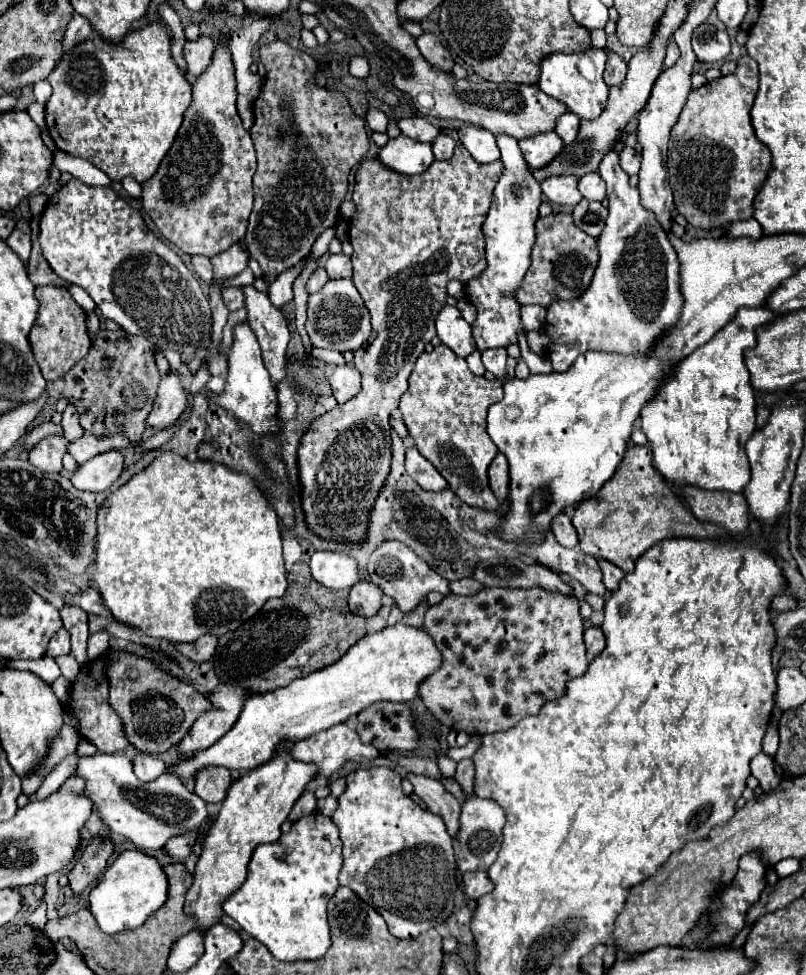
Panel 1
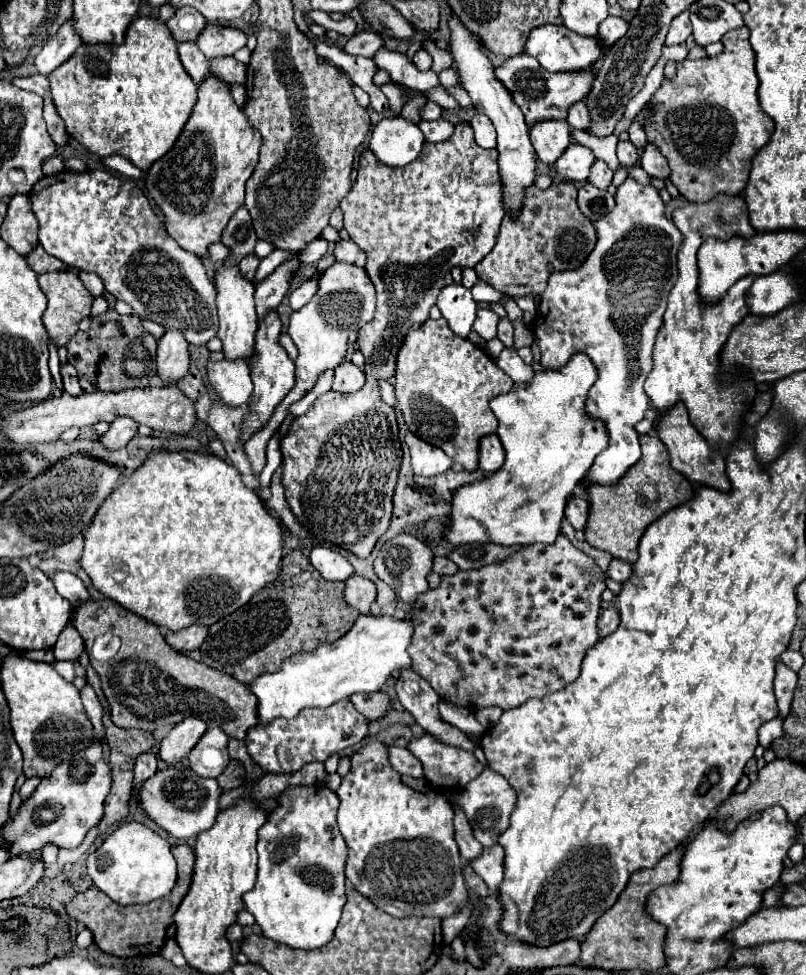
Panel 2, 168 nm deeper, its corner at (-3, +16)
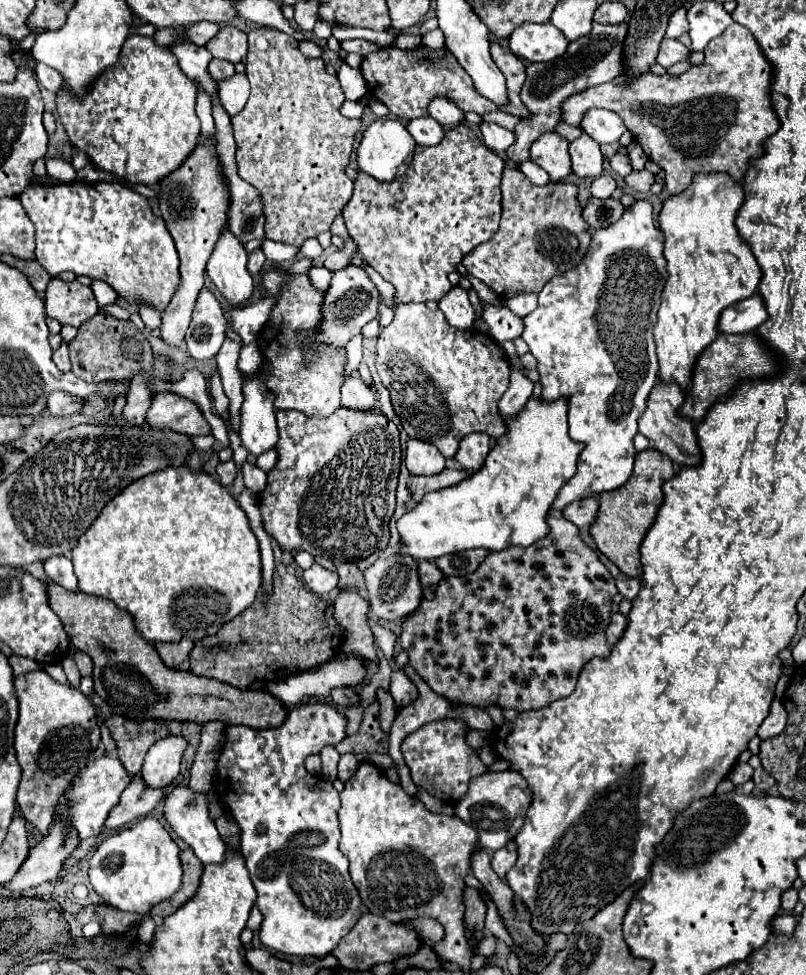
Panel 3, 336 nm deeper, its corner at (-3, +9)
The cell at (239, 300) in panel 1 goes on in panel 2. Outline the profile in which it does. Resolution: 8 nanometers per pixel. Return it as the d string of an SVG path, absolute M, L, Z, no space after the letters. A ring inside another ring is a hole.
M249 254L239 262L239 270L243 272L243 276L247 276L247 280L253 280L257 266L259 266L259 258L255 254Z

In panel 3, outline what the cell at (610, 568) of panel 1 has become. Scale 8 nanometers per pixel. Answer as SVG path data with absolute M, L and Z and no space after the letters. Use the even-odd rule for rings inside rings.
M621 577L621 579L617 579L617 589L619 589L619 593L625 599L633 601L637 597L639 589L641 589L641 581L639 579L633 579L633 577Z

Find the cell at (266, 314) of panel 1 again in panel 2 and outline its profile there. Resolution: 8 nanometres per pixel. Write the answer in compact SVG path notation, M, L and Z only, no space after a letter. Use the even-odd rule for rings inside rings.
M269 310L261 320L259 320L259 330L257 330L257 340L255 340L255 360L251 366L251 378L253 378L253 396L257 396L257 402L249 404L251 406L251 414L245 418L243 422L243 430L241 430L241 438L247 440L251 434L255 434L257 430L261 430L267 420L271 418L275 406L287 396L287 392L293 388L295 384L295 364L293 360L287 356L285 348L279 344L281 338L281 318L277 314L277 310Z

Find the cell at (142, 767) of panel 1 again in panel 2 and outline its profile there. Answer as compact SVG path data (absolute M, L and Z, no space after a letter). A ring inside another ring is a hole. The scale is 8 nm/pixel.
M143 752L143 756L139 756L139 760L135 760L135 786L139 786L143 780L151 778L157 772L157 754L155 752Z

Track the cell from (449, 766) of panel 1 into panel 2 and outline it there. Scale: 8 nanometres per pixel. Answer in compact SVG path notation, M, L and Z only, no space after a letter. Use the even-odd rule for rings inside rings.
M413 670L401 672L401 678L397 680L397 696L403 708L411 712L415 722L425 730L425 734L433 734L439 742L461 750L475 750L475 744L467 738L465 732L439 718L439 696L419 674Z

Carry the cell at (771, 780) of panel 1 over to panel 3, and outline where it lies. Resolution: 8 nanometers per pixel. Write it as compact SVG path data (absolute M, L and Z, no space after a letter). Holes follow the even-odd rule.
M775 697L773 703L771 703L771 709L769 709L767 719L759 725L757 735L759 735L761 739L771 739L771 737L775 737L775 735L779 735L779 733L783 731L785 723L787 723L787 711L785 711L781 699Z

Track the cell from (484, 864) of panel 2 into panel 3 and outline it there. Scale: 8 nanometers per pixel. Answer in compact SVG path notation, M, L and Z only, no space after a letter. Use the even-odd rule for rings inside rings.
M511 841L503 849L495 851L491 857L491 867L499 877L505 877L505 873L515 865L517 861L517 843Z

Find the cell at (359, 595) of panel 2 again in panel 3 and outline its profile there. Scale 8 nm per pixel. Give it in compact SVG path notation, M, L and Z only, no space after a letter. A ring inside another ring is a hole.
M347 591L337 595L333 607L335 607L335 613L333 613L335 621L343 631L341 651L359 655L363 659L373 659L373 662L378 664L375 639L367 625L367 615L369 615L367 601L361 599L357 591Z

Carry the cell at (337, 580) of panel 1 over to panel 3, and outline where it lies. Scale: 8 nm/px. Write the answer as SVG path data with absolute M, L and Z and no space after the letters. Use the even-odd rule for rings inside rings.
M317 563L303 571L303 583L315 595L323 595L337 589L337 581L339 581L339 575L335 571L327 571Z

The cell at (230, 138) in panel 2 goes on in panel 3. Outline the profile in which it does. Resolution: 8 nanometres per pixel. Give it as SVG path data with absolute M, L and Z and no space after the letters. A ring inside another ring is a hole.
M199 137L199 145L189 155L189 159L167 179L159 183L159 209L161 217L167 223L169 233L175 239L179 251L179 273L181 283L175 289L169 305L161 313L161 337L169 345L181 345L185 339L185 331L191 321L191 311L195 307L195 299L203 289L203 275L207 259L221 235L221 229L227 223L227 207L229 207L229 191L227 181L221 173L221 165L215 153L215 143Z

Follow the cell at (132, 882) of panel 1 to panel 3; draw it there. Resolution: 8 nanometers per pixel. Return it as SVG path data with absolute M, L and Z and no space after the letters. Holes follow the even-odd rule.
M143 817L129 829L123 829L111 837L107 837L93 857L89 859L89 879L97 895L111 907L119 911L137 913L143 917L138 928L138 939L142 944L153 942L155 922L147 917L151 907L159 901L169 899L173 893L179 891L183 869L179 861L179 847L167 833L167 829L153 817Z

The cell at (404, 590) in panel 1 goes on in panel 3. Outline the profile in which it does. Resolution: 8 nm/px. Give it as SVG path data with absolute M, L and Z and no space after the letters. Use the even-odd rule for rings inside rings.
M389 555L389 557L377 559L363 575L365 575L367 593L369 593L367 601L373 615L385 621L395 621L395 619L407 617L417 609L421 601L421 583L419 583L415 559L403 557L403 555Z

